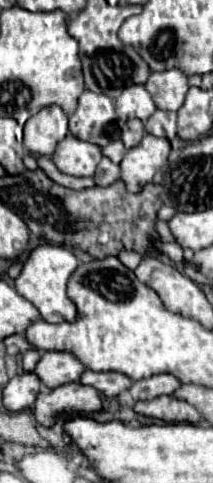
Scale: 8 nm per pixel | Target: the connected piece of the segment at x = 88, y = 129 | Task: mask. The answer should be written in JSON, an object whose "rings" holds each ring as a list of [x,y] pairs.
{"rings":[[[87,89],[79,97],[77,111],[69,115],[69,133],[81,137],[83,141],[93,141],[99,147],[119,139],[121,131],[113,99],[105,93],[93,93]]]}

